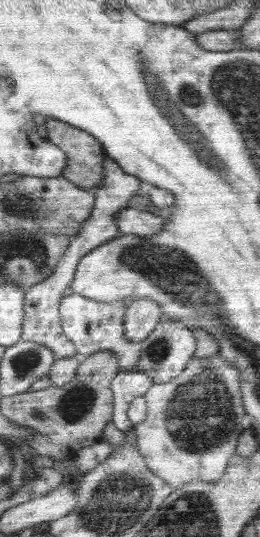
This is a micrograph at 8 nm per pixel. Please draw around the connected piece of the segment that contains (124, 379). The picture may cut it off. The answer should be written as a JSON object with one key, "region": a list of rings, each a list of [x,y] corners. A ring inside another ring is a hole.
{"region":[[[120,369],[119,375],[111,384],[115,399],[113,424],[116,429],[126,433],[133,427],[134,424],[127,416],[128,406],[134,398],[144,396],[154,384],[154,380],[140,370]]]}

